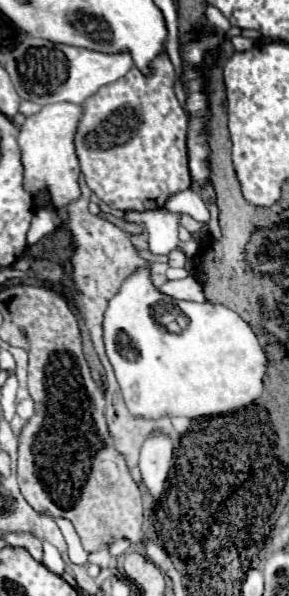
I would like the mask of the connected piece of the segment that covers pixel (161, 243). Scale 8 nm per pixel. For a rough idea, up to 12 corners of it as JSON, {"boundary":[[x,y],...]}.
{"boundary":[[159,208],[125,212],[125,220],[147,228],[149,250],[165,256],[175,248],[195,254],[179,242],[179,214]]}

